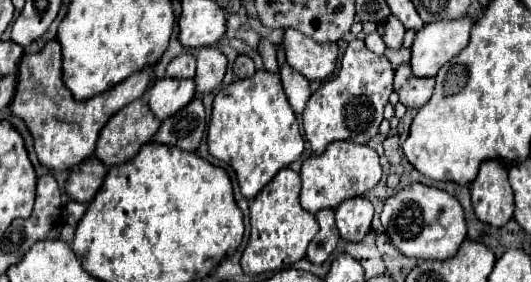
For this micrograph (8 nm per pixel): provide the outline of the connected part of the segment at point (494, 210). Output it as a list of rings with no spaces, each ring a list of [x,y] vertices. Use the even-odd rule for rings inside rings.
[[[484,161],[476,181],[470,185],[472,207],[476,217],[492,227],[502,227],[512,219],[514,193],[508,183],[506,165],[500,161]]]

